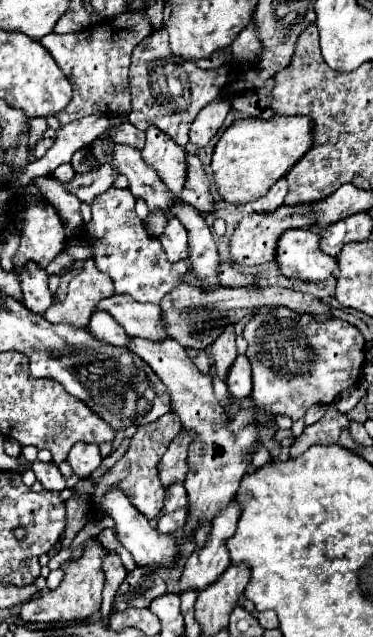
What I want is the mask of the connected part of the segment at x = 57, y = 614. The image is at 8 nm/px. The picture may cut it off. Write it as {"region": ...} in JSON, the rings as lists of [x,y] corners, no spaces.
{"region":[[[90,537],[84,543],[84,553],[80,559],[74,561],[64,561],[60,569],[64,571],[62,583],[44,593],[38,593],[32,597],[32,601],[26,601],[20,609],[20,619],[22,621],[76,621],[76,619],[86,619],[94,615],[100,609],[102,603],[102,587],[104,587],[104,571],[102,563],[110,551],[100,545],[96,537]]]}

